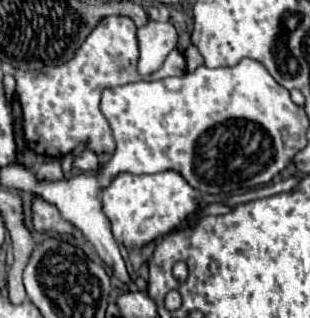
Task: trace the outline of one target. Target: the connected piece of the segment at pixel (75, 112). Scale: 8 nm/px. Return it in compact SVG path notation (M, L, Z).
M106 16L90 32L70 62L46 66L42 70L16 70L16 94L22 106L24 136L30 148L36 154L52 158L66 156L80 144L96 154L112 154L114 138L108 120L100 112L100 94L106 88L142 80L136 72L136 62L138 42L134 22L126 16Z

